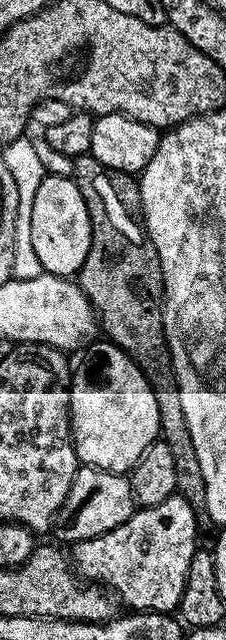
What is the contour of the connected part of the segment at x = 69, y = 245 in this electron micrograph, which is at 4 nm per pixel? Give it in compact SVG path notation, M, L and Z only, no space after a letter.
M46 174L39 190L35 190L31 206L31 246L35 246L35 255L48 275L73 278L81 271L91 250L93 223L77 181L65 176Z

